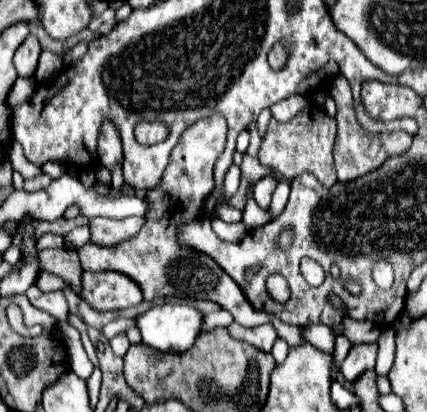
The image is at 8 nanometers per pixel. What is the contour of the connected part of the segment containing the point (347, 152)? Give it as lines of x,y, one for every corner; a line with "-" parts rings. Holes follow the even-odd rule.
335,76
331,80
329,92
333,94
333,98
337,102
337,116
335,116
335,120
337,120
337,140
335,140
333,156
335,156
335,168
337,168
337,174
339,174
339,182
349,182
349,180
355,180
363,174
369,174
369,172
377,170
379,166
383,166
389,158
399,156
399,154
409,150
411,134
407,134
407,132
367,136
361,130
361,126
357,124
357,118
355,118
355,110
353,110
351,88
349,88
349,82
343,76
-
357,140
359,140
359,146
357,146

